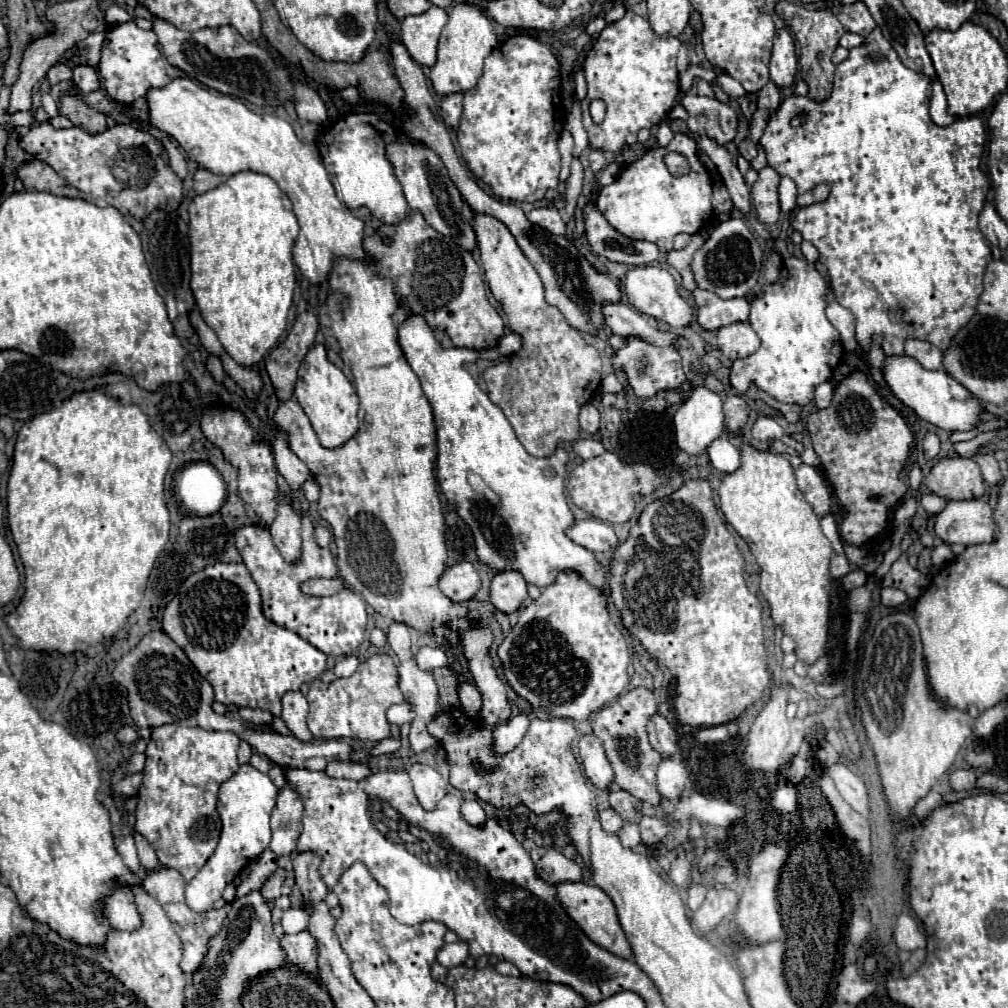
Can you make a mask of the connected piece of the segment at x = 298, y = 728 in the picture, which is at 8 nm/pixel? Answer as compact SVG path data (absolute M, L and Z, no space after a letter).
M285 692L283 694L283 714L281 720L287 724L287 728L301 740L301 742L313 742L313 734L309 732L305 720L307 720L309 704L307 698L301 692Z

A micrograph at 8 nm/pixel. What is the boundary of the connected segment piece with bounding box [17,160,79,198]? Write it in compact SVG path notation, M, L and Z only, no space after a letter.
M33 160L29 164L19 166L17 176L23 180L25 190L43 190L57 196L79 198L79 190L75 186L69 186L49 164L41 160Z

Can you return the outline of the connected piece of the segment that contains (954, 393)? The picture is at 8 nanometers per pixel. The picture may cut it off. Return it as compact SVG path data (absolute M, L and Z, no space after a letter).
M889 356L883 362L883 376L889 384L891 392L911 410L915 410L923 420L929 424L955 432L955 430L971 430L979 422L979 414L983 412L979 406L979 400L963 388L959 382L955 382L951 376L947 376L945 370L925 370L915 358L909 356Z

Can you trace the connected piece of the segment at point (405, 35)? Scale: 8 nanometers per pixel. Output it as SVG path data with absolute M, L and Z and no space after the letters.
M431 6L419 16L407 16L401 24L401 42L409 56L423 66L433 66L437 60L437 42L447 24L447 10Z

